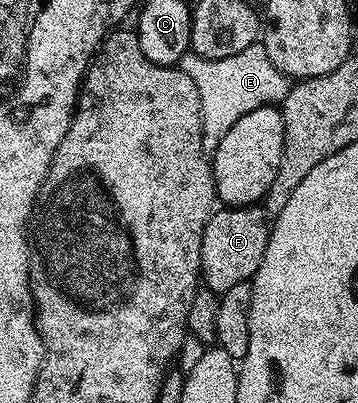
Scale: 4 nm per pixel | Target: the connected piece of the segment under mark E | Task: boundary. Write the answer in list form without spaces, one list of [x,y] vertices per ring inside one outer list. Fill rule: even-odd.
[[[261,42],[247,46],[247,50],[239,50],[239,54],[231,54],[231,58],[208,60],[206,56],[187,54],[179,66],[189,75],[191,82],[195,82],[195,90],[199,90],[201,137],[206,154],[217,149],[227,130],[231,130],[243,114],[280,105],[291,87],[286,76],[274,66],[271,58],[267,58],[267,50]]]

